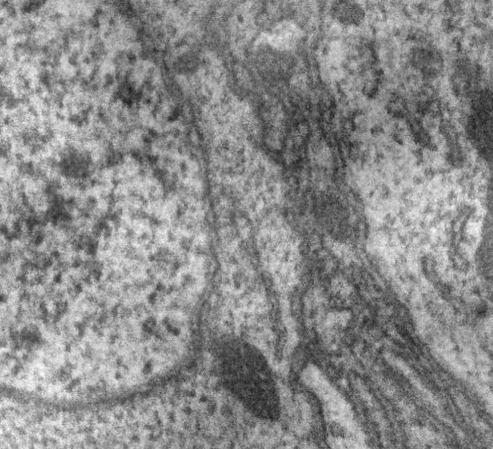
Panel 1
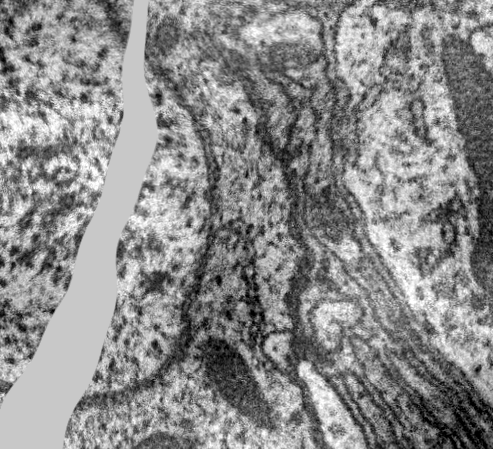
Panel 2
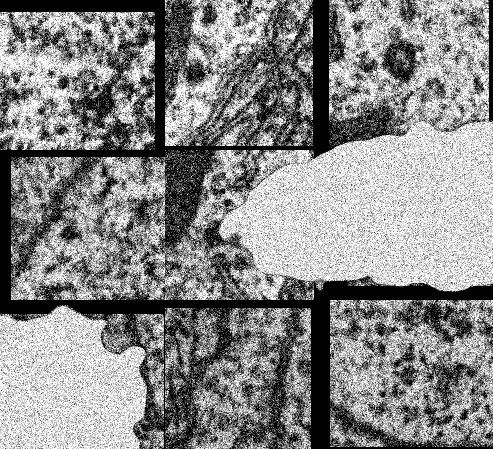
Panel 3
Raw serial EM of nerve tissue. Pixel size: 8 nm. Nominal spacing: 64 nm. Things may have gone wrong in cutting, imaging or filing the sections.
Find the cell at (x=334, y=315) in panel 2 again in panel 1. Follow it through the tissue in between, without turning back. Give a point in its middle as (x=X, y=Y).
(x=330, y=324)

